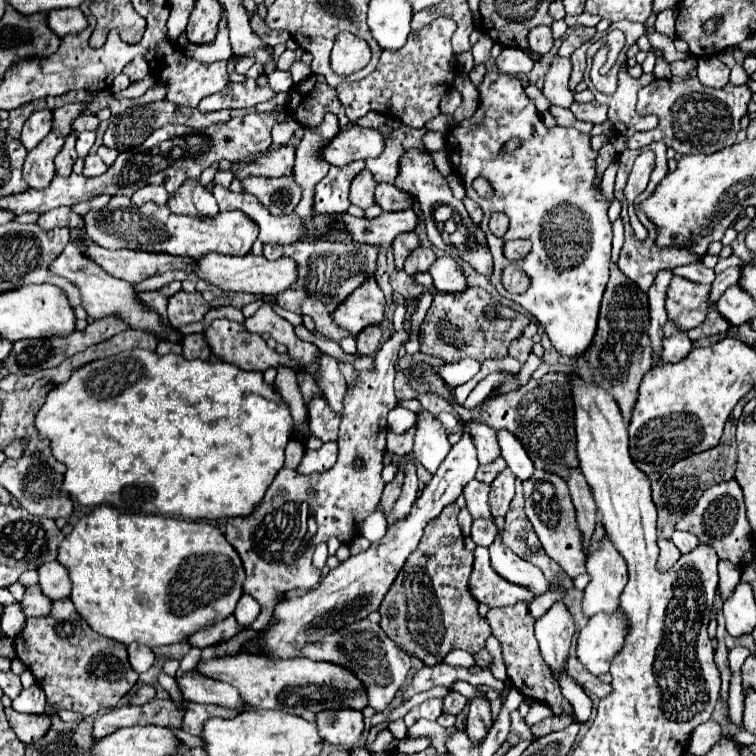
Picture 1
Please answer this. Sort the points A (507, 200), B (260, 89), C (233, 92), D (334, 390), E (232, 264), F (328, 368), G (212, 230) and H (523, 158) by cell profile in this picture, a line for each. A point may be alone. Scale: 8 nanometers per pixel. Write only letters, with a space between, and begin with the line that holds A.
A H
B C
D F
E
G

